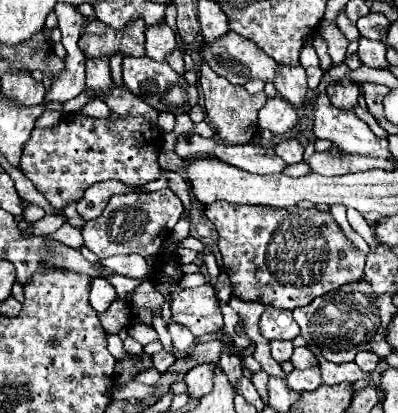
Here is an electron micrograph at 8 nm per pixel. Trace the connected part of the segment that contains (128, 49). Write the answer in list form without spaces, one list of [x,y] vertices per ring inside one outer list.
[[[91,20],[79,38],[79,48],[87,60],[101,56],[111,58],[115,54],[145,56],[145,24],[143,20],[135,20],[129,28],[115,30],[101,24],[101,20]]]

